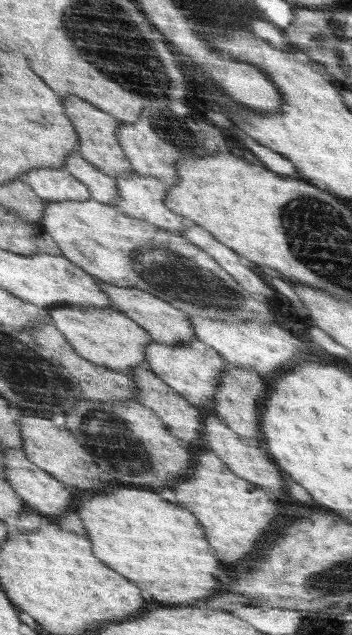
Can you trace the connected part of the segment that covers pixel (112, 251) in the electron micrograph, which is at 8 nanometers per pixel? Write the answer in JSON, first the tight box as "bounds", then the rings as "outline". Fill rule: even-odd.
{"bounds":[42,199,276,323],"outline":[[[94,199],[84,202],[46,202],[42,227],[52,236],[61,249],[61,256],[68,258],[86,273],[98,280],[118,287],[142,289],[167,301],[176,309],[190,315],[200,315],[216,321],[260,321],[274,323],[276,319],[264,305],[262,298],[244,289],[236,279],[232,278],[210,255],[197,245],[190,243],[180,234],[157,229],[144,221],[134,220],[123,215],[115,207],[103,205]]]}

